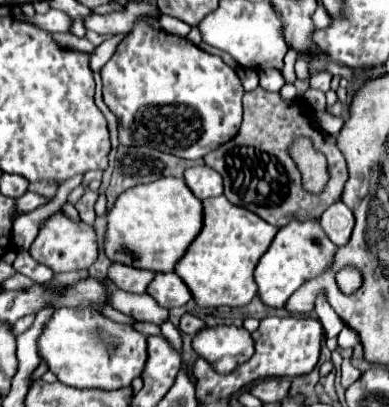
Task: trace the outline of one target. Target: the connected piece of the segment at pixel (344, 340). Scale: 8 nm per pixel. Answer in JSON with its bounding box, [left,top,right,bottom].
[337,327,359,347]

